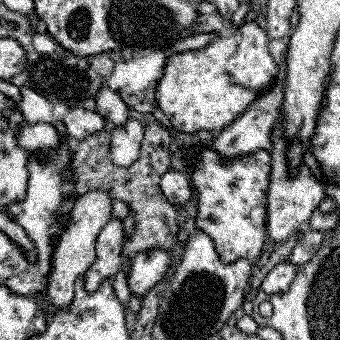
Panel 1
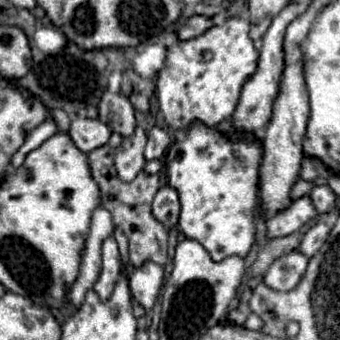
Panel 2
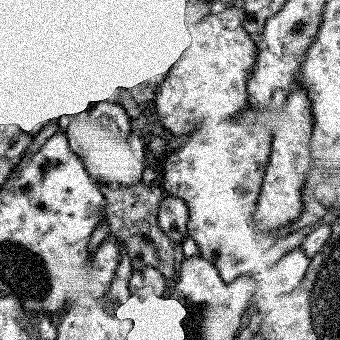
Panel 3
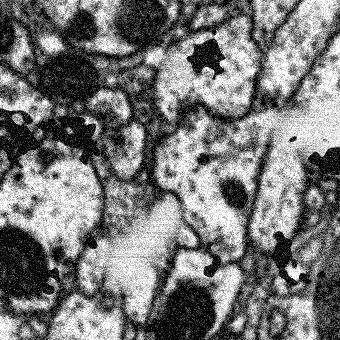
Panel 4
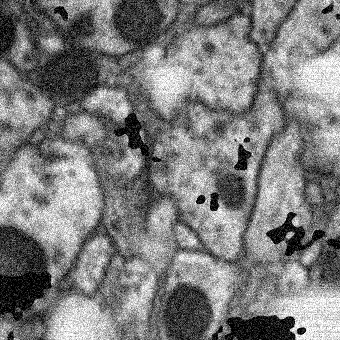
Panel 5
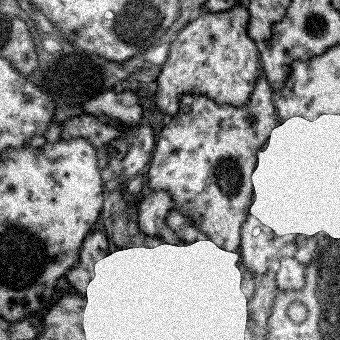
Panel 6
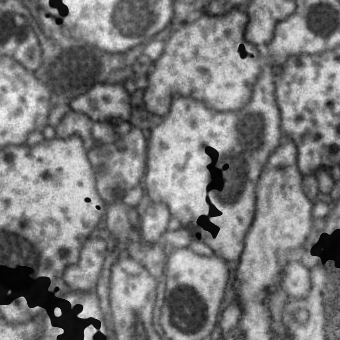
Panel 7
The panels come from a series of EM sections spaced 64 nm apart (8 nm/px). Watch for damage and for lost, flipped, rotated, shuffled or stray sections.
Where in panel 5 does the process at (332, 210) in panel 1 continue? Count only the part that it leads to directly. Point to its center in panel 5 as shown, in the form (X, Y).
(313, 194)

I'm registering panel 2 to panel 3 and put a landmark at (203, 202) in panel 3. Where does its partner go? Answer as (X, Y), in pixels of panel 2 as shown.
(191, 192)

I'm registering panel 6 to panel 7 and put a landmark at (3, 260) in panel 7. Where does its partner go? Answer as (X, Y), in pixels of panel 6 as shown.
(8, 256)

